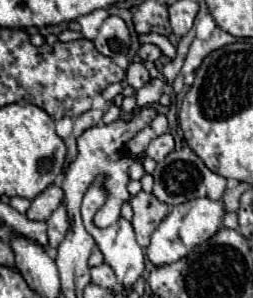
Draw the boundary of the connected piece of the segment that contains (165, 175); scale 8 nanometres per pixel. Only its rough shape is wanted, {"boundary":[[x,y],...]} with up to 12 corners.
{"boundary":[[182,147],[156,165],[154,195],[170,207],[220,199],[226,179]]}

